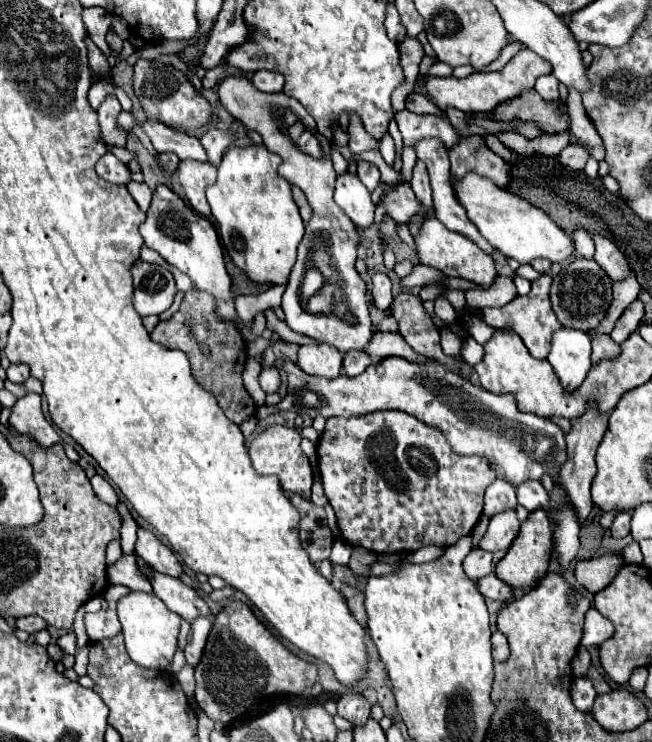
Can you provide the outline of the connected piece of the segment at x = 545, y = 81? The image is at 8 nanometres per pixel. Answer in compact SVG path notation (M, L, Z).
M545 75L535 81L535 91L539 95L543 95L543 99L557 99L559 97L557 85L559 85L559 81L553 75Z

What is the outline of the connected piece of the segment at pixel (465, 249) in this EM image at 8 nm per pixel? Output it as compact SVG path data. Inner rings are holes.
M437 217L423 219L423 223L419 225L419 233L413 239L415 239L415 253L417 253L419 263L435 267L441 273L445 273L447 277L461 277L461 279L471 281L471 283L481 285L481 287L493 285L493 281L497 277L493 259L487 257L487 253L483 253L467 237L463 237L459 233L453 233L447 227L443 227L443 223L439 223Z

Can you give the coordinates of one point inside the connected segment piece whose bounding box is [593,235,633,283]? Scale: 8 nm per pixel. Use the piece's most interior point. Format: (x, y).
(611, 260)

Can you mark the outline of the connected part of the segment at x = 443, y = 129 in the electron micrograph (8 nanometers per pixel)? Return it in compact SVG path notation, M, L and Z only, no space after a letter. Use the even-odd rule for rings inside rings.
M411 111L395 113L395 121L403 135L405 145L413 145L423 137L437 137L447 147L453 147L461 141L457 131L451 131L451 123L447 115L415 115Z

